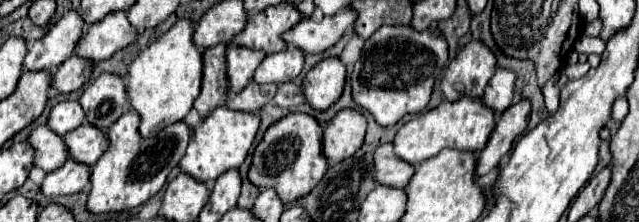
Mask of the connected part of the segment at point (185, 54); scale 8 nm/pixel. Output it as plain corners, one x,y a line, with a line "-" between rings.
189,17
179,19
165,35
153,41
129,67
129,103
141,115
139,133
155,137
163,127
183,119
201,93
201,53
193,41
195,25

